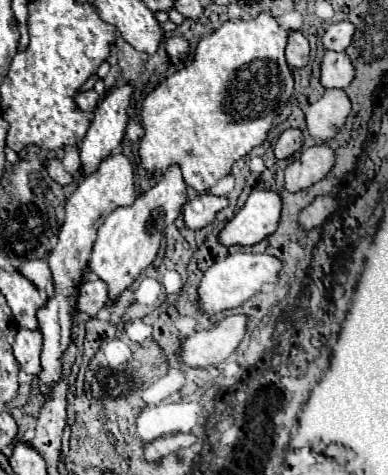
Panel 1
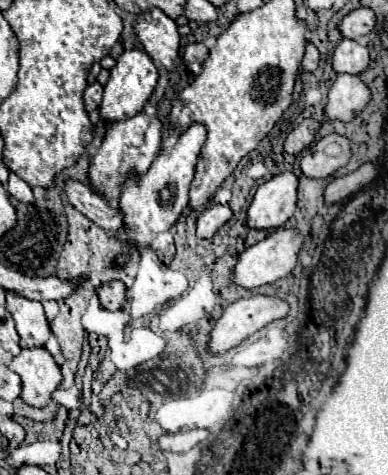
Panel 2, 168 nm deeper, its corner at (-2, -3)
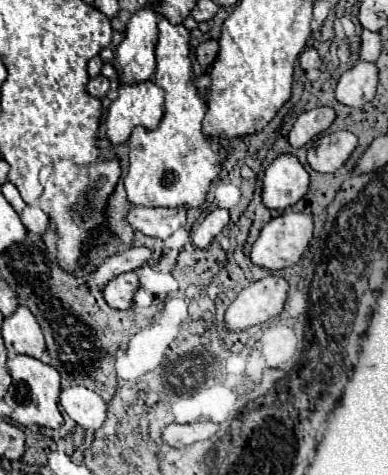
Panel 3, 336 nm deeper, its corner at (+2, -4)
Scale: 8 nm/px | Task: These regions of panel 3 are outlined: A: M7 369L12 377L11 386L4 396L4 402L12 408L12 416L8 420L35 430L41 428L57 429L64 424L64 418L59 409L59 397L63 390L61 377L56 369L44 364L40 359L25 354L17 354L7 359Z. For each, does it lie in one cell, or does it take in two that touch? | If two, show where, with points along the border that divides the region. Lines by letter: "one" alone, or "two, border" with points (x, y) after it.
A: one

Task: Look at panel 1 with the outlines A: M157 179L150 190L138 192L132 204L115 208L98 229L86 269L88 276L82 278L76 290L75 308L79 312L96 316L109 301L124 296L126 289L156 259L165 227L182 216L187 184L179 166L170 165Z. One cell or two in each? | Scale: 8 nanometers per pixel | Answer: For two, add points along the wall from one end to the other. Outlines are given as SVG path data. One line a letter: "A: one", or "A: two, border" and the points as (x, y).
A: two, border (88, 275), (94, 274), (104, 282), (108, 288), (109, 300)

